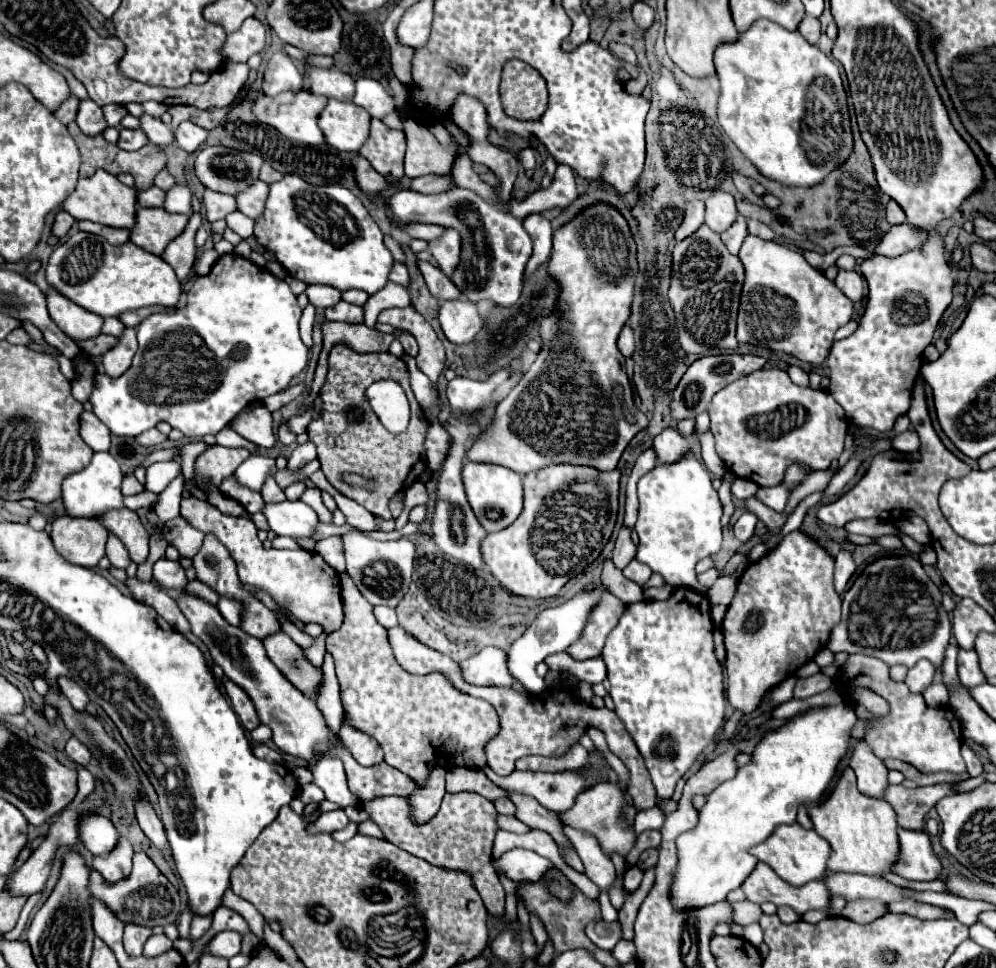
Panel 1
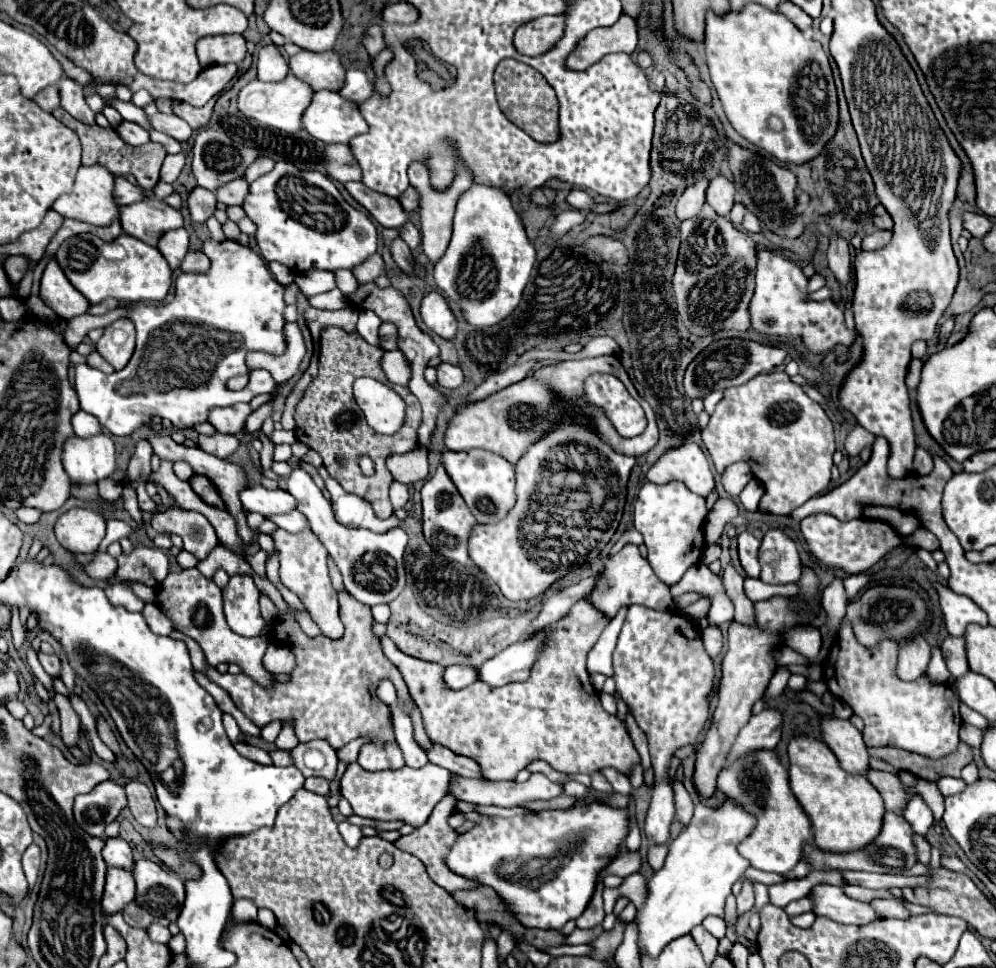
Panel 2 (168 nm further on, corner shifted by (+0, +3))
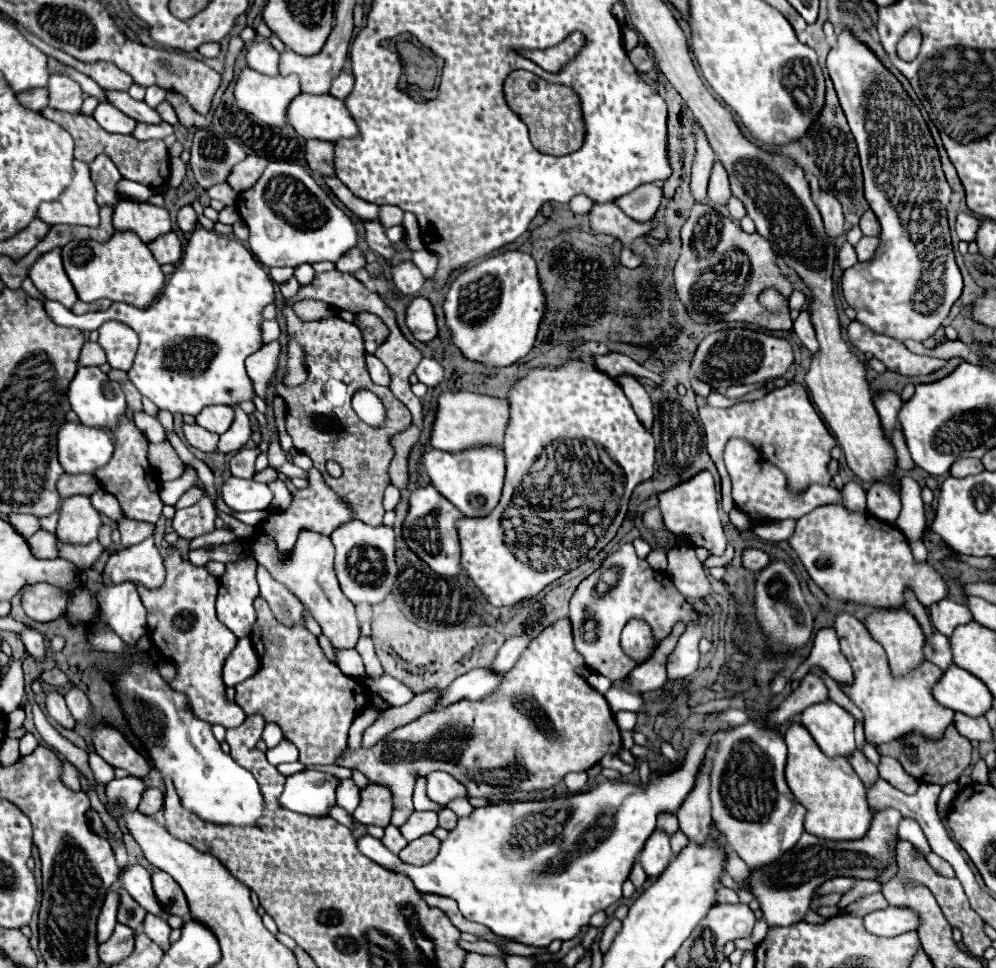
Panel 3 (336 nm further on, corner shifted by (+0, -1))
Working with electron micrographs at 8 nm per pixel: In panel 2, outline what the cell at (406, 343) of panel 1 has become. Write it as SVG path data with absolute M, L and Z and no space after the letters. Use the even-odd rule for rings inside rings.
M392 323L380 325L380 345L384 347L384 351L396 349L396 327Z

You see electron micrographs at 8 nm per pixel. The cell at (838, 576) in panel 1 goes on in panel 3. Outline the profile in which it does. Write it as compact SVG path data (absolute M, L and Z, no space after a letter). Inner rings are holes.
M826 627L816 635L810 657L796 669L796 673L792 675L792 681L800 681L816 665L822 667L834 681L838 681L842 685L852 683L850 663L844 659L836 631L832 627Z

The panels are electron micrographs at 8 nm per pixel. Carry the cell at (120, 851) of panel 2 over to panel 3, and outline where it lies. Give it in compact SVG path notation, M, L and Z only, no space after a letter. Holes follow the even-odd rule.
M128 865L128 869L120 875L122 887L136 899L138 905L142 905L148 913L154 913L158 917L166 917L166 911L160 907L160 901L156 899L156 893L152 891L152 879L150 873L140 865Z

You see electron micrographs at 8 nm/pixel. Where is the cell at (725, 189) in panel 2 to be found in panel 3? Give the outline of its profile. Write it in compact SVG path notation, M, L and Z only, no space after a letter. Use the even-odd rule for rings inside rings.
M720 161L714 163L710 183L708 183L708 197L716 205L726 205L730 199L730 183L728 183L728 173L724 171L724 165Z

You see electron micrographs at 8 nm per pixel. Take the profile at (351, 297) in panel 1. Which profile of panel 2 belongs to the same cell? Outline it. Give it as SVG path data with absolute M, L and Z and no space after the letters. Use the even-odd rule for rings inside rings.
M336 271L336 287L344 293L344 295L352 295L356 289L358 289L358 281L356 277L352 275L352 271Z

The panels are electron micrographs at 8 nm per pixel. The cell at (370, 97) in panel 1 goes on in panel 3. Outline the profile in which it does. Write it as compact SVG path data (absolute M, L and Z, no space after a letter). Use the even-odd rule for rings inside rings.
M340 73L334 81L332 81L332 87L330 87L330 95L334 95L336 99L346 99L350 95L354 87L354 77L352 75L346 75L346 73Z

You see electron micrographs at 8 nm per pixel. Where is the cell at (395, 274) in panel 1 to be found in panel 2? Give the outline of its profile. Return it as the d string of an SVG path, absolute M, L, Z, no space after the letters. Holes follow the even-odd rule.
M380 253L372 255L372 257L366 259L360 267L356 267L352 273L356 275L356 279L358 279L360 283L374 283L382 273L386 273L382 255L380 255Z

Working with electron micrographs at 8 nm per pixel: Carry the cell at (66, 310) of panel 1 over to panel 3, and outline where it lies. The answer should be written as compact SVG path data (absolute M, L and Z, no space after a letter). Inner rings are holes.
M60 249L56 251L48 251L44 253L28 271L28 277L32 279L34 287L52 301L62 303L64 307L72 307L78 301L78 295L66 275L66 271L62 269L62 257L60 257Z

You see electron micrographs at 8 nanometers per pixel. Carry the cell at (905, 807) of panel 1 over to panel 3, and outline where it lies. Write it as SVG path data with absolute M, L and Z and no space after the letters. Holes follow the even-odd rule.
M856 749L856 755L852 755L852 759L848 759L848 761L850 761L852 769L858 773L858 777L862 779L862 783L864 783L866 787L870 787L870 785L880 777L880 775L878 775L878 769L864 757L862 751Z

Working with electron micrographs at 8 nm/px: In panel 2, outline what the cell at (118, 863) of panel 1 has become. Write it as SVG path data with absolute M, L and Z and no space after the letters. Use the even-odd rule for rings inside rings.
M108 867L106 887L102 897L102 909L108 913L122 911L126 903L130 903L136 895L134 877L130 871L122 871L120 867Z

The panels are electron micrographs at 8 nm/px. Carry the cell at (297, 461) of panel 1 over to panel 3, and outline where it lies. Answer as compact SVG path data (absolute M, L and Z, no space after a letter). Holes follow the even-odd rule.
M348 521L340 525L332 535L336 547L334 571L338 575L342 593L354 603L380 603L392 589L398 569L394 561L394 531L390 527L370 527L362 521Z

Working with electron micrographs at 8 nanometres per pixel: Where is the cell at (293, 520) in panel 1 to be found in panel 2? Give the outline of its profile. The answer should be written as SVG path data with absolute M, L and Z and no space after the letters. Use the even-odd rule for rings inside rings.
M252 485L240 493L242 505L248 511L260 513L264 517L270 515L280 515L280 513L290 513L296 509L296 499L288 495L288 491L282 489L266 489L264 485Z

